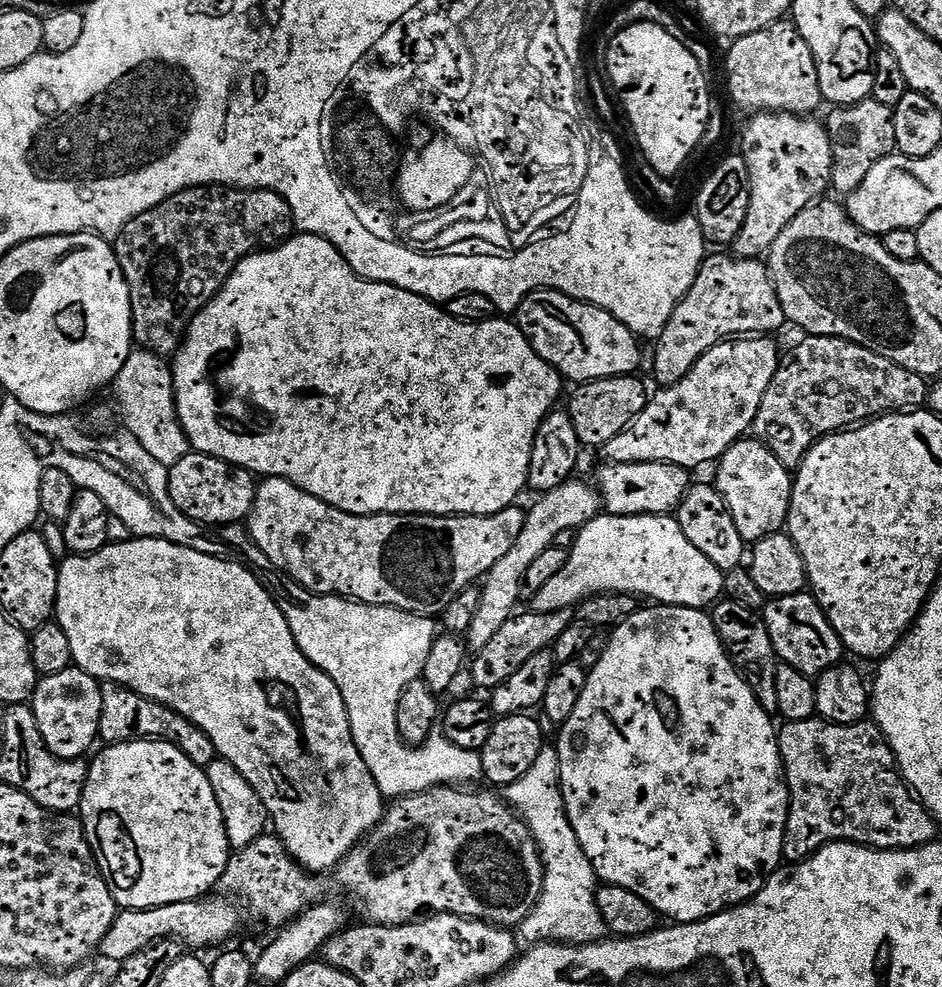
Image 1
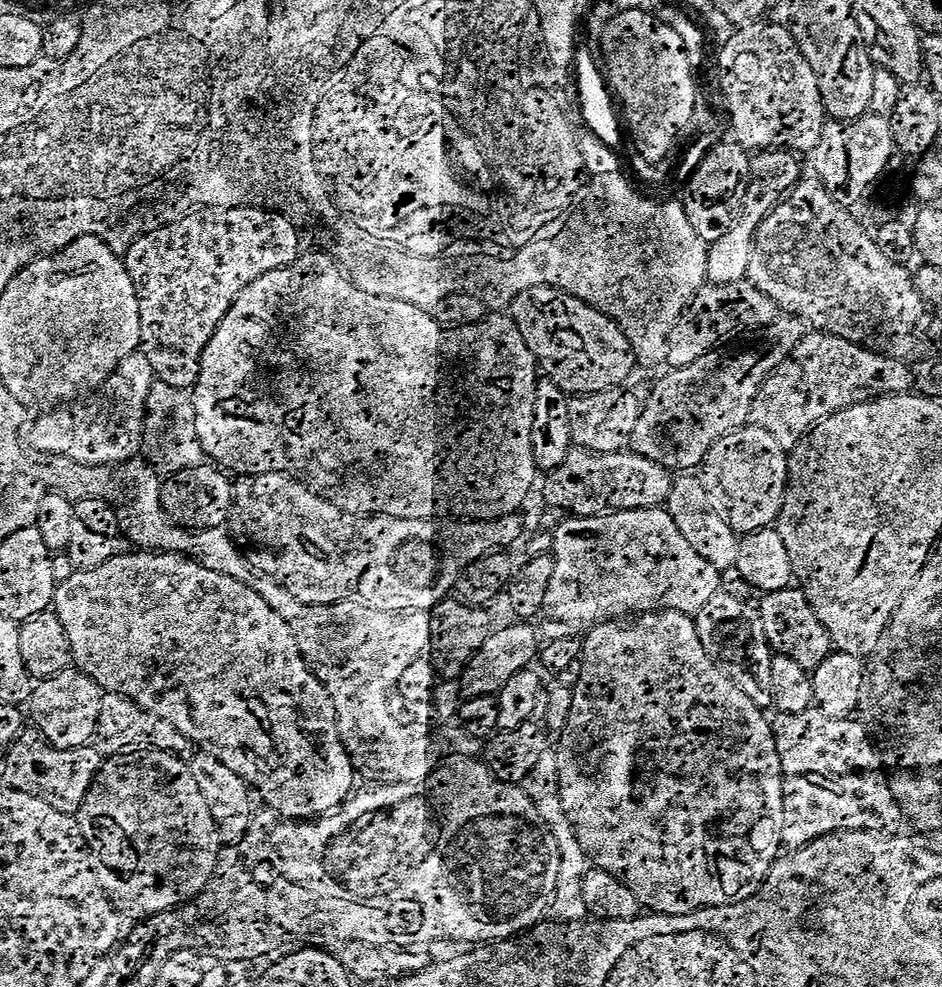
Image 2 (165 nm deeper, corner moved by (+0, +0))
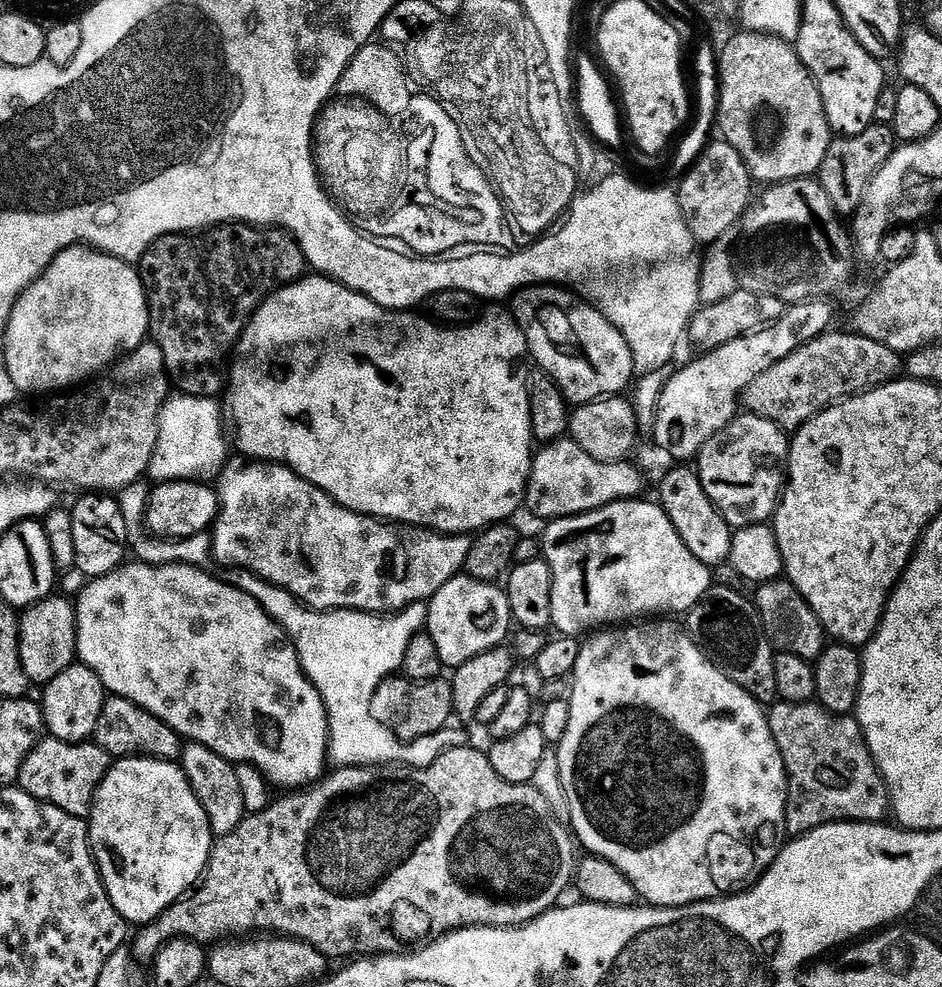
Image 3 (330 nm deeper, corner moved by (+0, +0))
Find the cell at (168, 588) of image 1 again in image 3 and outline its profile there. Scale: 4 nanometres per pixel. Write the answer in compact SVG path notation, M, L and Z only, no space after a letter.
M128 562L115 568L110 574L89 579L85 588L74 600L76 655L79 663L94 670L111 695L123 696L134 701L140 708L145 708L147 712L166 722L166 726L173 728L182 738L214 750L214 754L218 754L223 760L236 766L253 764L270 783L284 788L280 790L299 790L311 786L325 775L324 764L326 765L328 760L328 711L324 699L321 698L316 685L304 675L296 647L283 628L278 626L278 622L274 622L274 618L270 618L270 614L266 614L266 610L262 610L260 603L250 598L250 594L246 594L241 588L236 588L227 579L219 580L210 573L211 571L194 568L189 564L157 566Z

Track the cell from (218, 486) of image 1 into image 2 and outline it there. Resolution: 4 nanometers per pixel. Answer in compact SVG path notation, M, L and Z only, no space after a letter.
M211 462L199 464L190 470L171 473L161 483L160 497L164 513L179 528L190 528L193 532L225 527L233 519L236 506L233 477Z

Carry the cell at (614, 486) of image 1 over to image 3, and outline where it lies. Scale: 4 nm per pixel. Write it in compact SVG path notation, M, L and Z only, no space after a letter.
M571 438L554 440L545 443L541 448L544 449L541 452L539 449L532 457L526 508L529 508L534 515L541 516L544 522L561 520L564 516L580 516L584 512L593 512L619 500L634 500L643 493L640 491L646 488L644 475L635 463L607 464L598 462L594 458L590 458L590 454L586 454L586 450L579 448L575 440Z

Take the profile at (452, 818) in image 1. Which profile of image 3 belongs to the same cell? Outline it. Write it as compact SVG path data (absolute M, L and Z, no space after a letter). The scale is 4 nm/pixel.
M465 746L463 748L452 748L448 752L441 754L439 758L431 762L425 763L425 768L404 768L408 766L377 766L374 768L336 768L329 771L319 782L305 786L299 790L293 791L291 794L284 794L281 800L273 802L269 808L264 808L261 812L245 815L244 820L233 832L219 837L212 845L212 857L208 859L208 871L204 873L198 887L191 894L184 897L183 900L178 900L170 905L157 920L152 920L148 924L143 925L139 929L140 932L131 937L130 947L132 956L136 963L141 966L151 965L156 959L156 955L162 950L162 946L166 946L171 940L181 938L191 938L198 944L205 946L215 945L217 942L223 941L225 938L236 938L241 934L275 934L280 938L291 938L293 940L301 940L310 946L314 946L324 956L335 958L335 956L348 956L353 954L407 954L415 949L424 947L425 944L431 944L438 936L443 936L445 932L455 932L457 928L519 928L522 924L529 924L530 921L536 920L543 912L551 912L557 907L560 895L563 894L574 880L574 873L578 863L578 848L574 843L574 836L571 831L560 821L552 812L552 807L546 802L546 798L542 798L542 794L532 784L511 784L502 778L498 778L498 774L494 774L494 766L490 766L487 755L483 751L472 748L473 746Z

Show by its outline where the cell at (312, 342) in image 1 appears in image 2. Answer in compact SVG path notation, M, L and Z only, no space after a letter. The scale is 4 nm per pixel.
M305 251L290 266L282 266L278 270L270 270L270 274L262 274L258 282L250 282L242 294L230 306L226 318L214 330L214 338L210 338L210 346L200 359L200 373L198 382L194 389L194 403L196 406L196 421L198 422L198 436L202 442L202 450L205 457L211 463L219 466L229 474L242 476L261 476L262 474L274 474L281 472L284 476L295 476L302 478L304 485L312 488L321 496L326 498L338 510L349 512L355 516L389 516L390 518L410 518L411 520L469 520L470 522L498 522L499 520L511 520L519 517L520 511L534 500L534 493L538 488L538 461L534 450L534 410L536 409L536 382L538 379L538 365L522 330L516 325L516 317L508 310L489 311L482 322L474 322L474 326L454 326L447 328L432 317L431 311L426 308L419 308L410 302L398 302L394 298L382 298L378 294L366 294L355 282L348 277L347 272L340 267L340 264L327 251L320 252Z

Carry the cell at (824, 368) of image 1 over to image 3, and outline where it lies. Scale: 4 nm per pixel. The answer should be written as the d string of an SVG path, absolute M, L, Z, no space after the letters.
M829 330L823 336L814 338L810 343L794 350L794 354L782 358L782 362L770 366L770 370L758 374L758 378L754 378L754 382L750 382L750 386L746 386L744 390L743 411L766 418L785 430L795 430L801 428L807 420L813 420L818 413L832 407L833 404L846 400L849 396L859 396L860 393L868 392L872 388L880 388L901 375L901 353L890 350L890 346L882 342L874 342L851 330L836 331Z

